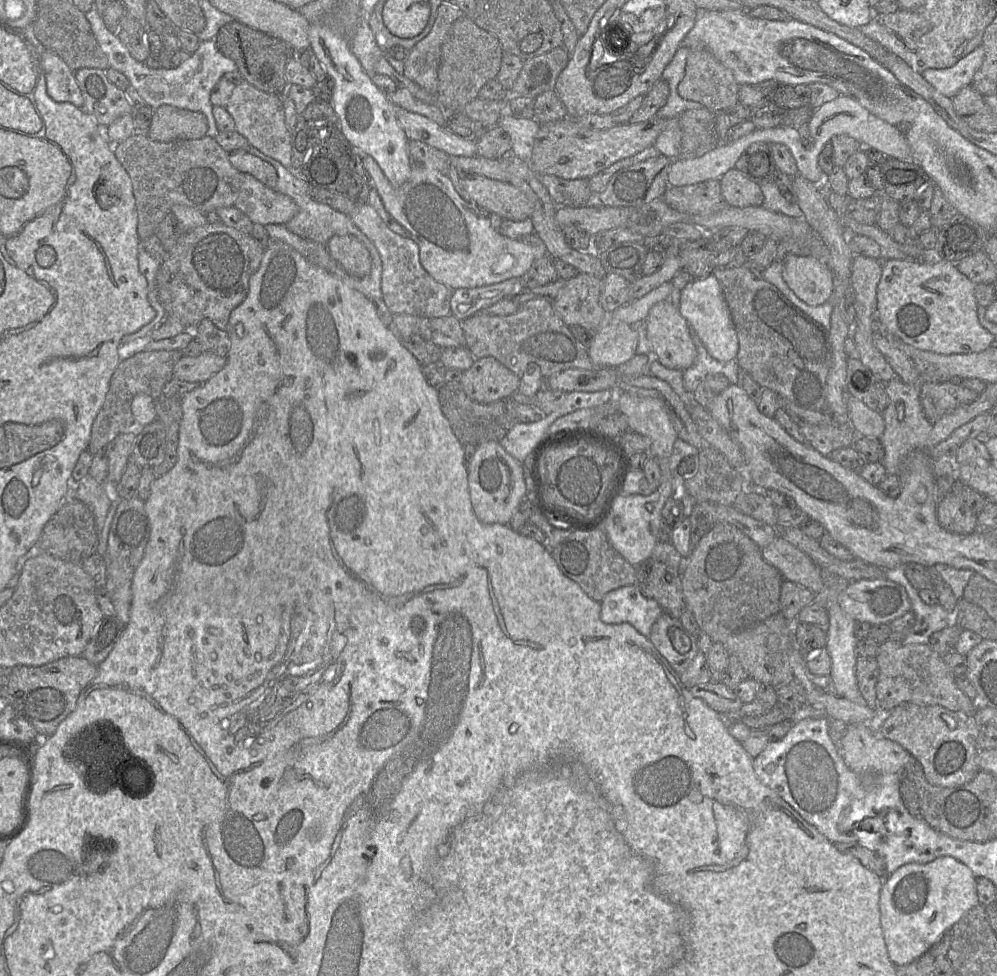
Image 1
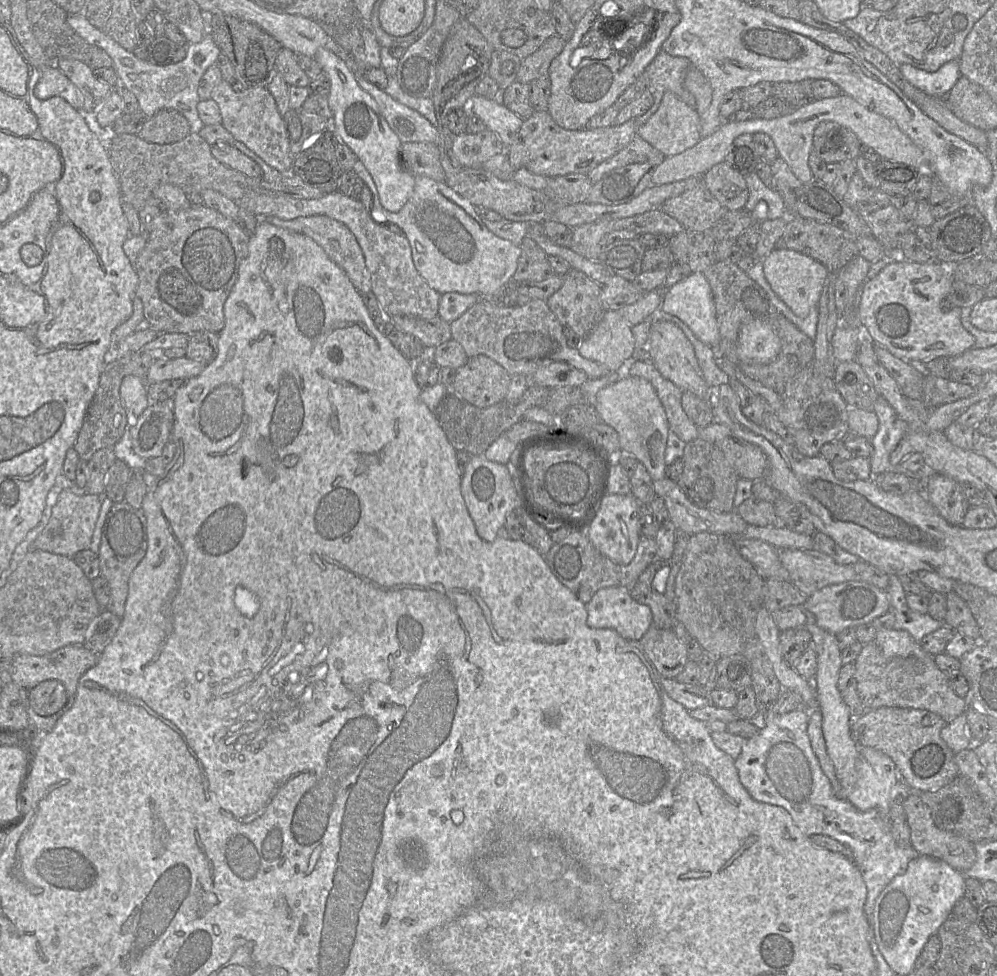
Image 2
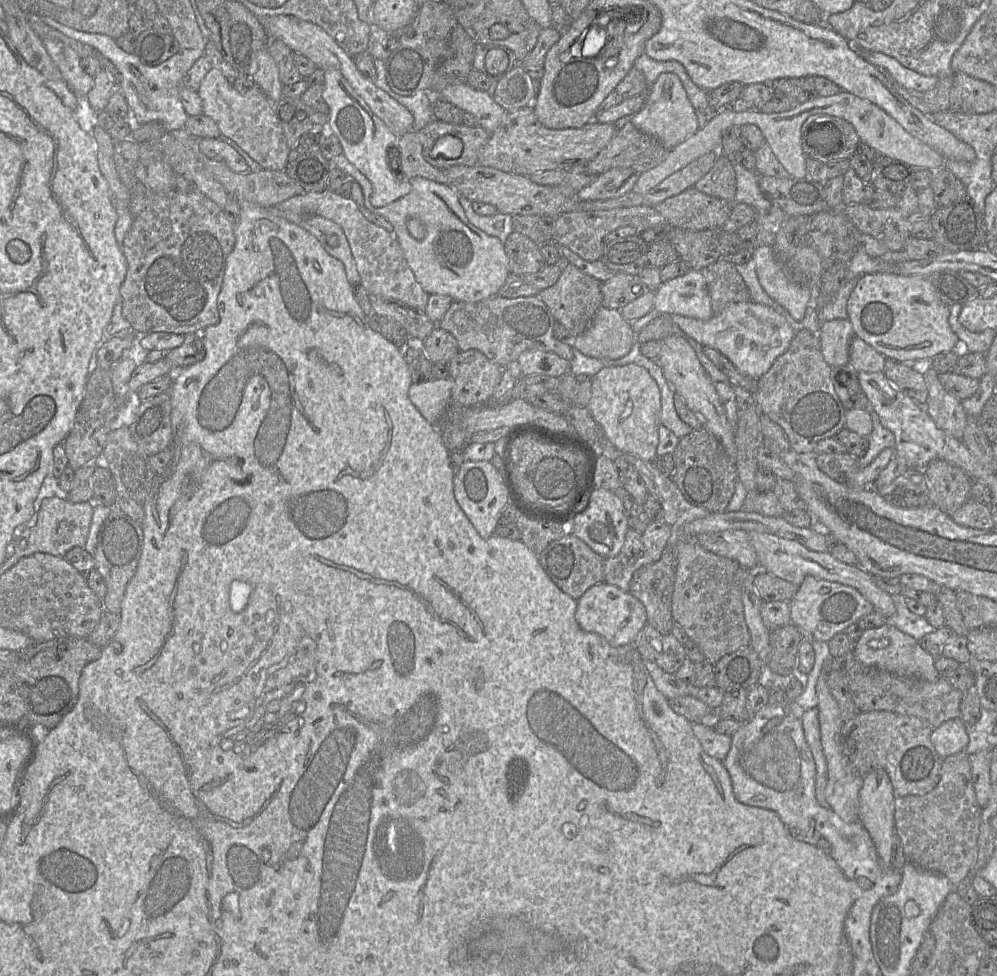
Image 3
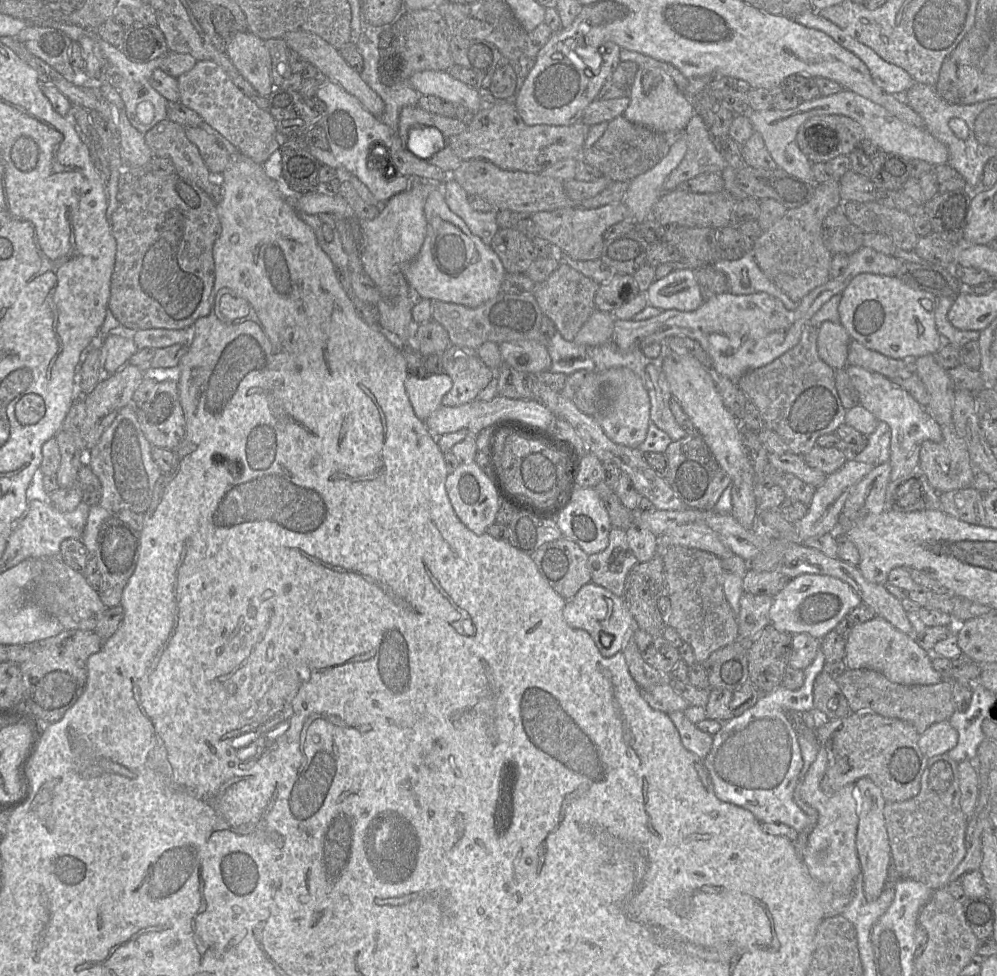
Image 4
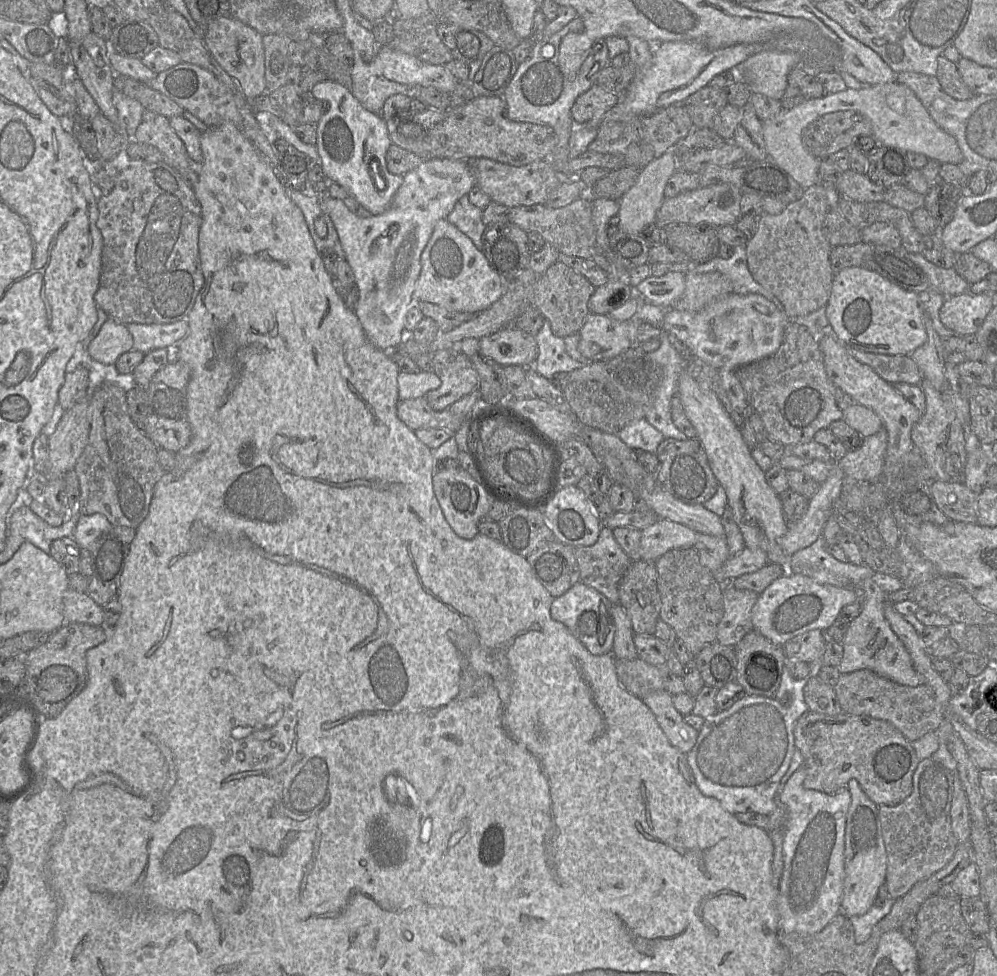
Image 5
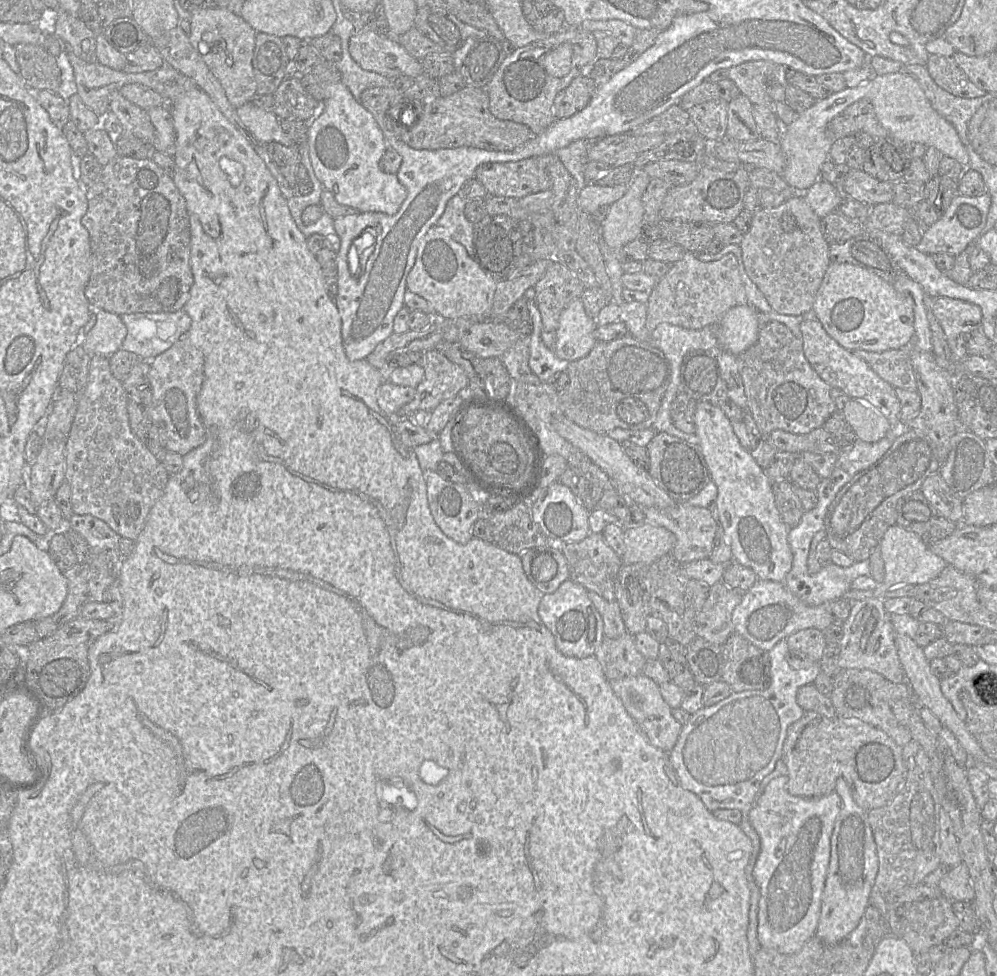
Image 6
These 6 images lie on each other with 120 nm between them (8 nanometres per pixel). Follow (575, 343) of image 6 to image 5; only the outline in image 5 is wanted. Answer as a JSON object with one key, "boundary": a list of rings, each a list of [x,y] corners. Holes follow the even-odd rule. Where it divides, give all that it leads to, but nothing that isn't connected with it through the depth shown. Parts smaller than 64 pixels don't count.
{"boundary":[[[589,313],[583,326],[578,332],[578,350],[586,359],[601,361],[612,359],[635,345],[635,335],[638,325],[645,323],[638,319],[618,321],[607,315]]]}

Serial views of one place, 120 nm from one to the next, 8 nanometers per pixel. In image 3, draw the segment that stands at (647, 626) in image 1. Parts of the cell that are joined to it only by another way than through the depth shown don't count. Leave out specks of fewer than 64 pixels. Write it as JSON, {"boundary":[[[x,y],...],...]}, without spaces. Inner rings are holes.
{"boundary":[[[604,582],[592,586],[577,600],[575,619],[582,630],[598,634],[612,647],[633,646],[638,633],[647,624],[645,607],[637,598],[628,591],[624,592],[618,587]]]}

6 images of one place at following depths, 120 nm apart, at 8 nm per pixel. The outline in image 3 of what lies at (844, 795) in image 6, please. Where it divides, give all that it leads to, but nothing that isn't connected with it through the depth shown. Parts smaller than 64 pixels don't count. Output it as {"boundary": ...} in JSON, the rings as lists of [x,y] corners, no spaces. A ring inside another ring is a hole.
{"boundary":[[[874,769],[863,777],[859,791],[858,821],[868,831],[883,867],[891,867],[894,825],[893,786],[887,772]]]}

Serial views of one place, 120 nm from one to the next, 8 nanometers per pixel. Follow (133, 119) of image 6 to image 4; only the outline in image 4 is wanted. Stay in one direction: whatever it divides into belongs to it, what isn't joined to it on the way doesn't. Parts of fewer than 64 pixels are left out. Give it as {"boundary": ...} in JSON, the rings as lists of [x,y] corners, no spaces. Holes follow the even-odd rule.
{"boundary":[[[165,119],[148,130],[144,139],[154,155],[173,163],[176,173],[201,187],[214,201],[221,199],[220,175],[210,172],[197,146],[187,138],[185,127]]]}

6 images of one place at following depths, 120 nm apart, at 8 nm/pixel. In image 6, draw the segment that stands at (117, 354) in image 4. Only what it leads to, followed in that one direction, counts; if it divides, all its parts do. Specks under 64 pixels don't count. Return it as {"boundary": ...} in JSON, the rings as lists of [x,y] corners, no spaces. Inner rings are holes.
{"boundary":[[[100,310],[96,314],[96,323],[87,333],[83,347],[91,355],[109,358],[121,349],[127,335],[127,328],[121,317],[115,313]]]}

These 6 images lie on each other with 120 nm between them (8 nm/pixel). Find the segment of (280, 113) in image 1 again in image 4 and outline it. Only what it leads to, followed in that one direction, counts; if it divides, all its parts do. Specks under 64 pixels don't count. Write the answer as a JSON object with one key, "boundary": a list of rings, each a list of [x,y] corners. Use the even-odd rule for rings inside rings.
{"boundary":[[[211,60],[197,61],[190,71],[177,78],[177,83],[179,88],[179,102],[195,111],[204,123],[218,131],[242,154],[263,165],[278,151],[280,147],[278,131],[275,119],[271,113],[268,110],[259,108],[256,103],[244,95],[218,64]]]}

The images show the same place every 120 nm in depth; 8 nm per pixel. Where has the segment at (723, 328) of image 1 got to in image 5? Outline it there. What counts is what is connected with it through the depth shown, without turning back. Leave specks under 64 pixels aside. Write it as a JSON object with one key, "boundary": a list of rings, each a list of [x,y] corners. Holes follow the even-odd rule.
{"boundary":[[[670,272],[660,277],[650,275],[635,287],[648,302],[666,309],[681,297],[685,289],[685,273]]]}

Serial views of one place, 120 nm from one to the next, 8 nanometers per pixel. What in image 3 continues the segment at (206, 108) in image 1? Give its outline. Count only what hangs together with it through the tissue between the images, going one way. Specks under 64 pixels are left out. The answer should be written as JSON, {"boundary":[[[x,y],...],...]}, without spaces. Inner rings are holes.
{"boundary":[[[43,17],[42,19],[47,25],[66,36],[92,46],[115,65],[121,77],[117,89],[124,94],[135,125],[159,121],[165,126],[167,131],[183,129],[185,127],[189,115],[181,103],[179,92],[184,86],[184,76],[192,65],[205,54],[205,48],[181,49],[163,63],[157,66],[148,66],[142,63],[137,55],[122,50],[117,45],[115,39],[108,35],[78,31],[50,17]]]}

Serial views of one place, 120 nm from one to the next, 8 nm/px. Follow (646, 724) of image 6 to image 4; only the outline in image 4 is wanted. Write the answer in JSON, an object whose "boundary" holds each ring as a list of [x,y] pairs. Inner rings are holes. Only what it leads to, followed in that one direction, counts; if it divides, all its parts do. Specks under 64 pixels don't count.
{"boundary":[[[672,711],[667,714],[675,725],[683,746],[704,759],[711,749],[713,735],[700,730],[685,716],[684,712]]]}

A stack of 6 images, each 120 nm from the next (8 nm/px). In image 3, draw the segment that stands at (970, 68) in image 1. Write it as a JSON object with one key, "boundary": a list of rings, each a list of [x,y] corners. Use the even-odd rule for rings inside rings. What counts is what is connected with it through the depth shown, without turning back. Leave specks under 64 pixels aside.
{"boundary":[[[857,50],[863,55],[869,63],[883,70],[890,79],[905,88],[928,91],[935,87],[939,81],[938,76],[924,76],[911,69],[904,67],[896,59],[883,53]]]}

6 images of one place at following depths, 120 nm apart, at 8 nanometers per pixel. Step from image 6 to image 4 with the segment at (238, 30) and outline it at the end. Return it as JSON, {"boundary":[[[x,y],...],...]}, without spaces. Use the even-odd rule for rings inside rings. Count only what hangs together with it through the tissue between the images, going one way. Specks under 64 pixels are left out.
{"boundary":[[[249,31],[237,33],[228,43],[225,53],[262,97],[272,93],[275,87],[271,79],[271,57],[264,40]]]}

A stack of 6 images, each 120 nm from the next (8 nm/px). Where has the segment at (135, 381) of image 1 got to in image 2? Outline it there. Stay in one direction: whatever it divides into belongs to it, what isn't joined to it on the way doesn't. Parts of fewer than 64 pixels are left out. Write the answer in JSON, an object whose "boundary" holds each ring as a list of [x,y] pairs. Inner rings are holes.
{"boundary":[[[144,351],[129,353],[115,361],[107,361],[100,375],[99,385],[85,414],[73,448],[83,461],[89,461],[98,450],[113,447],[124,435],[127,426],[126,407],[120,397],[120,386],[124,377],[134,375],[146,381],[149,368],[156,358]]]}

